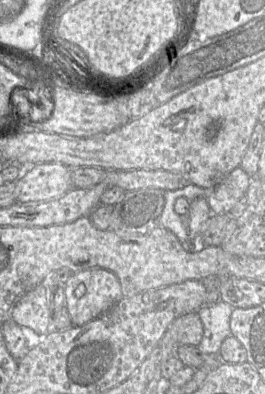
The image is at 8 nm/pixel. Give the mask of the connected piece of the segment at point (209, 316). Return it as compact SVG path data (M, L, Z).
M224 301L204 305L197 313L203 324L203 337L198 349L208 355L217 355L223 341L231 335L230 318L234 307Z

